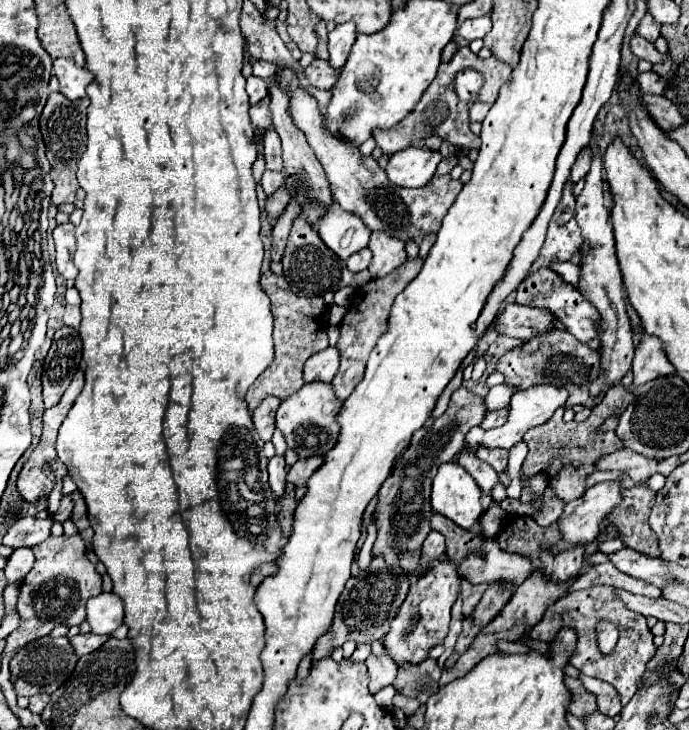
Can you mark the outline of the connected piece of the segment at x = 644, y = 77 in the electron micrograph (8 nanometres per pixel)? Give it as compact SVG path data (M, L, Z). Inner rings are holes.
M647 71L647 73L639 73L637 77L637 83L639 83L639 89L641 93L651 93L651 95L663 95L663 89L665 89L665 83L661 81L661 77L653 71Z

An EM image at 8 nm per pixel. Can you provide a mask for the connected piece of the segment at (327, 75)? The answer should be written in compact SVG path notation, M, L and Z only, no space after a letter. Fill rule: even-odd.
M313 59L313 63L305 69L305 75L313 87L325 89L325 91L331 91L339 79L339 71L333 69L323 59Z

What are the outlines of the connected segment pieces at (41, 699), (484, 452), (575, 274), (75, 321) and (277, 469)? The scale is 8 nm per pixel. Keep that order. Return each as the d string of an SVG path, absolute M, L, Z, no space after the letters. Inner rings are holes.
M33 695L33 697L29 699L29 707L27 707L27 709L29 709L31 713L41 713L47 703L49 703L49 695Z
M479 449L475 455L477 455L481 461L489 463L497 473L501 473L501 471L505 471L505 467L507 467L509 451L505 451L505 449Z
M553 259L549 263L549 269L553 269L557 275L561 275L563 281L571 283L573 287L579 287L579 279L581 279L581 267L573 265L571 261L559 261L559 259Z
M67 305L67 307L65 307L65 315L63 315L63 323L69 325L69 327L79 327L79 321L81 321L79 307Z
M273 457L269 461L269 485L273 489L273 495L279 499L283 493L285 493L285 475L287 475L287 469L285 469L285 459L283 457Z

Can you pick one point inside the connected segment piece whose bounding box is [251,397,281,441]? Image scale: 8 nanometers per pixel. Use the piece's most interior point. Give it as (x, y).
(264, 416)

